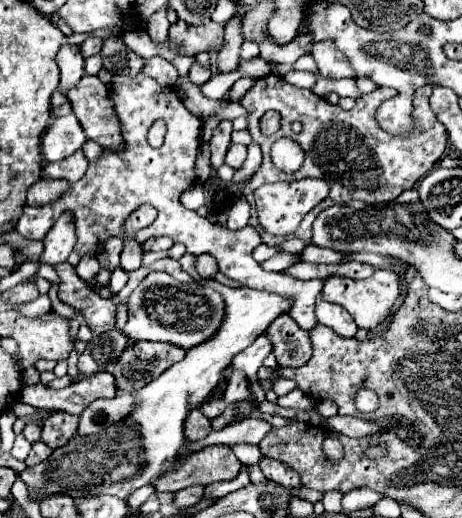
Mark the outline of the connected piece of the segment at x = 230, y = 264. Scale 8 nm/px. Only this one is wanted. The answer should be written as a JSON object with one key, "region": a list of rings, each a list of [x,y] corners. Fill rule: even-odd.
{"region":[[[138,73],[136,77],[114,75],[110,83],[110,95],[114,99],[116,117],[122,127],[124,149],[118,151],[104,149],[102,155],[94,163],[90,163],[86,175],[80,181],[68,185],[68,189],[54,203],[42,207],[24,205],[24,211],[18,219],[18,233],[30,241],[44,241],[48,229],[52,229],[58,215],[64,213],[66,209],[68,213],[72,213],[76,225],[74,251],[78,255],[98,255],[98,251],[102,249],[108,237],[126,239],[124,235],[126,217],[130,217],[130,213],[136,211],[142,203],[150,203],[152,207],[156,207],[158,217],[150,227],[140,229],[134,235],[134,239],[140,245],[152,237],[168,235],[174,239],[174,243],[184,243],[186,251],[194,257],[208,253],[218,261],[218,267],[226,277],[242,283],[244,287],[278,293],[284,295],[286,299],[292,299],[290,317],[298,323],[300,329],[312,331],[318,323],[314,315],[314,303],[316,303],[316,295],[322,289],[322,281],[318,279],[298,281],[286,273],[266,273],[252,257],[254,247],[262,243],[256,227],[246,225],[238,231],[232,231],[228,227],[210,223],[208,219],[200,217],[196,211],[182,207],[180,195],[196,179],[194,161],[200,149],[202,119],[192,115],[184,107],[182,99],[172,87],[162,87],[144,73]],[[156,119],[164,119],[168,125],[166,141],[160,149],[152,149],[146,139],[146,133]]]}

